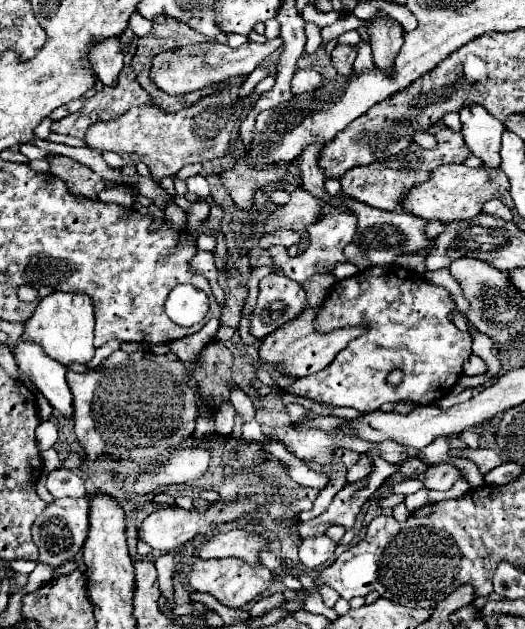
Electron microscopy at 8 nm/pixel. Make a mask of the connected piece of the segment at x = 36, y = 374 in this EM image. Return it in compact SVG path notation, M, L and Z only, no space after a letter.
M18 340L16 346L18 368L32 380L32 384L44 394L52 408L64 416L72 418L72 392L66 384L66 368L56 360L48 358L38 344Z

